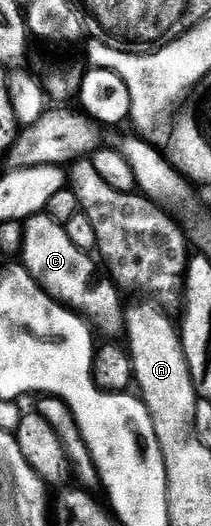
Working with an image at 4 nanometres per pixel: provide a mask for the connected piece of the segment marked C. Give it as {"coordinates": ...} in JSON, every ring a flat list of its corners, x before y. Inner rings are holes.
{"coordinates":[[34,215,32,219,26,220,27,228,23,231,22,266,26,267,27,272,52,299,56,299,65,307,70,307,75,314,82,315,100,336,122,336,125,331,124,296,104,274,100,264,94,258,91,260,91,255,86,250,78,248,69,239,64,224,50,219,49,215]]}

